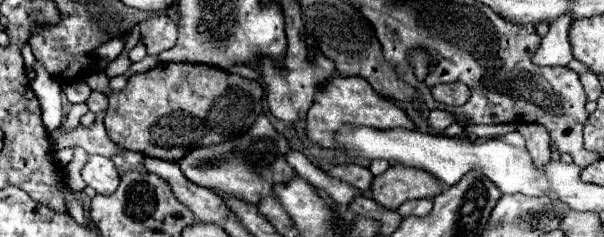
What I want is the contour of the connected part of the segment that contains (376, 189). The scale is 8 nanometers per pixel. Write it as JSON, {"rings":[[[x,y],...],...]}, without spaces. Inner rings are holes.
{"rings":[[[392,164],[372,180],[370,188],[372,200],[388,210],[398,210],[400,204],[412,198],[434,198],[440,192],[442,186],[432,174],[422,174],[422,170],[402,164]]]}

